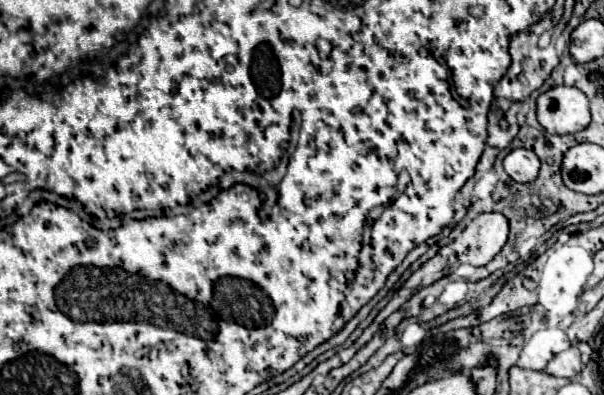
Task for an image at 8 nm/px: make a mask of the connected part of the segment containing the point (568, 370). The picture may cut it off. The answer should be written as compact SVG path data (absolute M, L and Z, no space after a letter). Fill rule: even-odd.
M569 348L565 352L561 352L559 356L555 356L545 372L551 376L577 376L581 372L583 364L581 364L581 354L577 348Z

